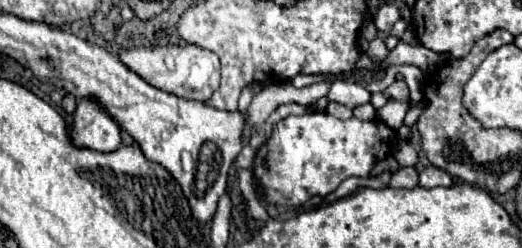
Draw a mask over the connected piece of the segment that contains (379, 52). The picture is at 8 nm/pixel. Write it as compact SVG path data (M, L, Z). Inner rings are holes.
M374 38L374 40L370 42L368 54L370 54L374 60L384 60L386 54L388 54L388 50L386 50L386 46L384 46L384 40L382 40L382 38Z

